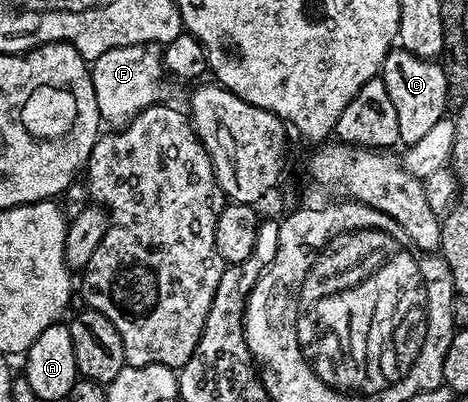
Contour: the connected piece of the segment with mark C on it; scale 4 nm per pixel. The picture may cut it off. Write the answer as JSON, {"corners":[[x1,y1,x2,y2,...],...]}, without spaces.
{"corners":[[394,46,381,63,379,79,387,86,387,94,391,94,391,106,395,106,395,114,399,118,399,141,402,145,419,142,419,138,424,138,431,131,431,126,435,126,435,122,439,122,446,115,447,78,436,59,421,60,417,56,412,56,407,49]]}

